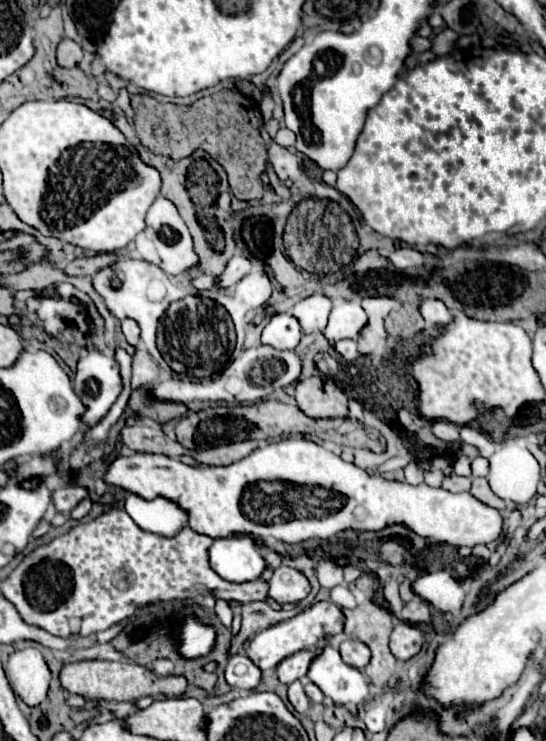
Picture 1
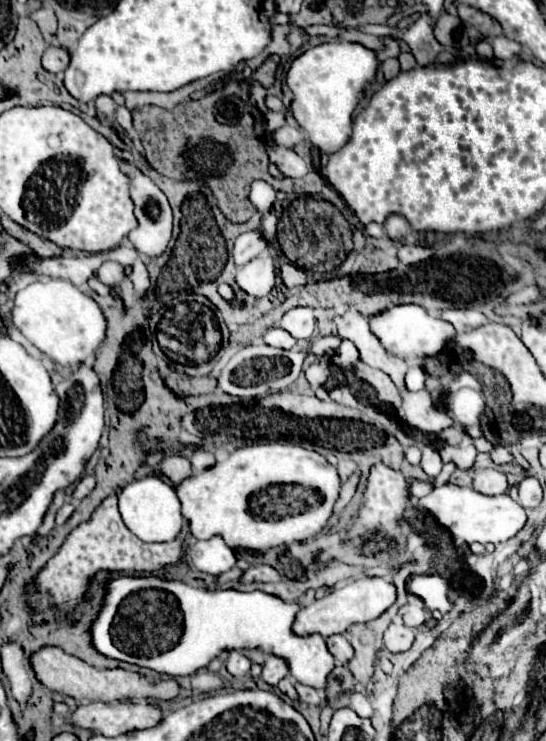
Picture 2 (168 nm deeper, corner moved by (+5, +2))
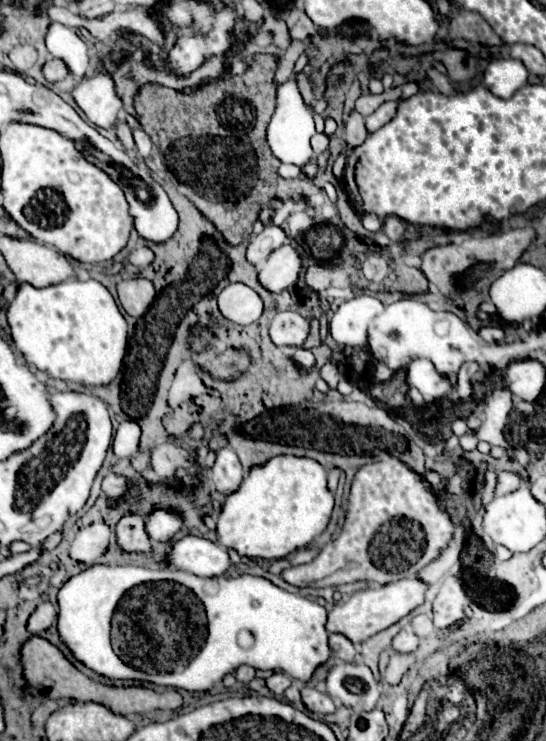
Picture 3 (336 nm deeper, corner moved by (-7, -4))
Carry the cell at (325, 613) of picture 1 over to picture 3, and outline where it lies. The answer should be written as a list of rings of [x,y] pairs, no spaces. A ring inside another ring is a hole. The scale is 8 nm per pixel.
[[[420,578],[398,580],[398,582],[386,584],[386,586],[376,588],[376,590],[372,590],[372,588],[360,590],[354,596],[350,596],[346,602],[334,604],[334,608],[328,612],[326,630],[344,634],[350,642],[360,644],[360,642],[368,640],[370,636],[374,636],[376,632],[396,624],[400,618],[408,616],[414,608],[418,608],[424,602],[426,590],[428,590],[428,586]]]

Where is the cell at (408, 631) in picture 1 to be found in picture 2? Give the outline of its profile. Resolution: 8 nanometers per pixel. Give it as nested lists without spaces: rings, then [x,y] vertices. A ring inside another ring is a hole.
[[[394,620],[386,632],[384,632],[384,646],[398,654],[398,652],[406,652],[410,650],[410,646],[414,644],[414,630],[408,628],[402,620]]]

